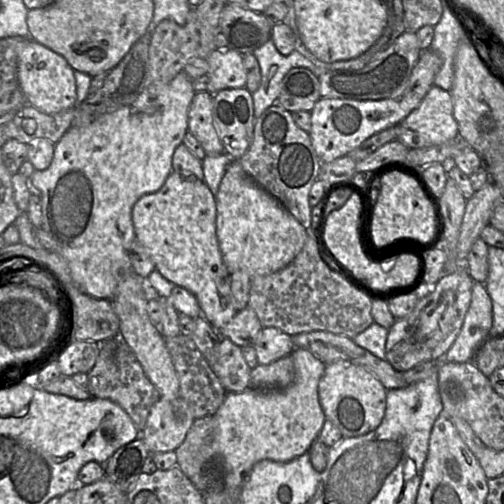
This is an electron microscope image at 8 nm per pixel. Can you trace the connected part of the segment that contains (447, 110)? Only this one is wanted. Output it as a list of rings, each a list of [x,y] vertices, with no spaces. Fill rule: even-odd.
[[[433,85],[417,108],[396,125],[397,139],[408,148],[426,148],[459,137],[449,91]]]

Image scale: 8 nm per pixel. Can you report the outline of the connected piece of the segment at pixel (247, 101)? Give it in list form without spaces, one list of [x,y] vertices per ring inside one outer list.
[[[245,87],[220,90],[214,94],[212,114],[224,153],[240,159],[253,141],[256,118],[252,94]]]

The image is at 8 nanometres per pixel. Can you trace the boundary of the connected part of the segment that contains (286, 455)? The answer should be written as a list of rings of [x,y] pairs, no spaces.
[[[295,348],[290,354],[295,367],[295,379],[284,389],[259,391],[250,387],[240,393],[227,392],[224,402],[214,414],[218,423],[212,442],[215,460],[224,472],[224,484],[228,488],[243,487],[253,466],[260,460],[288,462],[306,453],[318,438],[326,420],[318,398],[318,384],[326,364],[304,348]]]

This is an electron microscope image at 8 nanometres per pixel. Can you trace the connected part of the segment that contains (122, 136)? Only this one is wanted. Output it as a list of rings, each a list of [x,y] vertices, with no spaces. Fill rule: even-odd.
[[[182,71],[168,83],[148,85],[133,103],[101,116],[86,127],[71,126],[55,144],[54,156],[50,166],[45,170],[34,171],[29,178],[29,185],[41,197],[41,228],[57,242],[57,253],[66,260],[74,282],[82,292],[93,298],[112,300],[116,295],[117,285],[121,278],[131,276],[131,272],[136,273],[129,258],[130,246],[136,240],[132,221],[132,209],[142,196],[159,191],[164,185],[167,177],[173,172],[173,154],[176,148],[183,143],[185,134],[188,132],[188,112],[196,94],[192,85],[192,80],[193,79]]]

